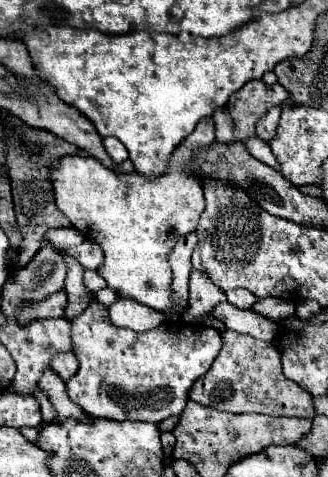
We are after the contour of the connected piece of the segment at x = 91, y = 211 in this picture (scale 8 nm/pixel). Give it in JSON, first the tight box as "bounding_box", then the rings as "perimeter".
{"bounding_box":[51,118,215,318],"perimeter":[[[205,118],[197,124],[193,134],[175,148],[163,176],[145,178],[139,176],[139,172],[125,174],[101,164],[93,156],[67,156],[59,160],[51,172],[57,208],[71,220],[73,228],[103,248],[105,260],[97,268],[97,274],[105,278],[107,286],[117,292],[119,298],[137,300],[167,318],[179,318],[183,314],[173,298],[169,252],[181,236],[195,232],[205,208],[195,150],[209,148],[213,142],[215,126],[211,118]]]}

